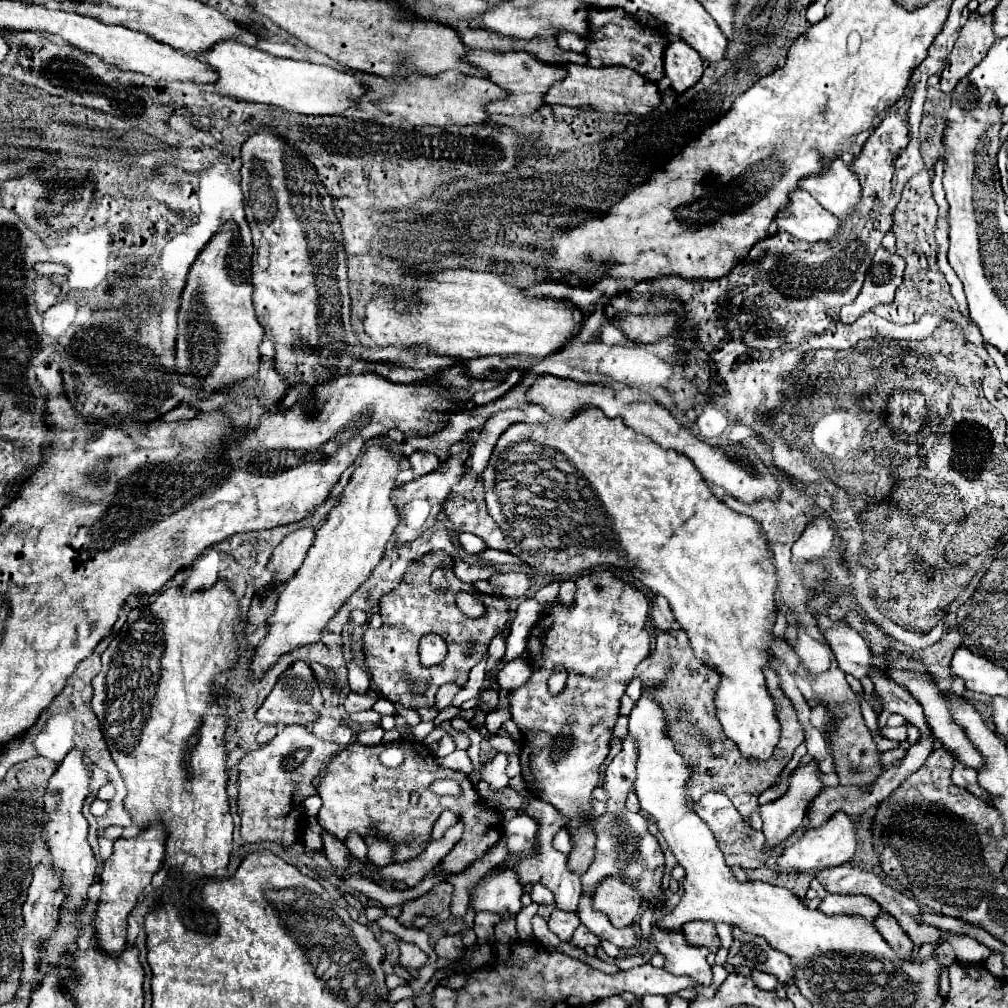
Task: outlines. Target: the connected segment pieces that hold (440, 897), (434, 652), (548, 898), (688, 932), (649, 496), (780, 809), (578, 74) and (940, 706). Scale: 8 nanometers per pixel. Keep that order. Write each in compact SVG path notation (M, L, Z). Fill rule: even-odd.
M442 880L438 882L430 892L426 892L424 896L420 896L418 900L410 900L402 904L402 914L398 918L400 924L410 926L412 920L420 914L434 918L434 920L446 920L448 918L448 906L450 906L450 898L452 898L452 884Z
M428 634L420 640L420 662L422 666L436 666L446 656L446 642L438 634Z
M534 884L532 890L530 890L530 896L532 896L532 900L536 904L554 904L552 892L546 886L542 886L542 884Z
M690 922L682 928L682 934L688 938L688 942L692 942L696 946L706 946L710 950L708 960L710 960L710 964L714 964L714 956L716 956L718 944L720 944L714 922Z
M588 408L586 412L578 412L578 416L562 422L562 424L512 424L498 440L494 454L490 456L490 464L488 468L482 472L482 482L484 482L484 492L486 492L486 506L488 506L488 514L494 518L494 522L500 526L500 530L506 536L508 548L506 552L510 552L512 556L518 556L522 562L532 564L526 572L514 572L499 574L490 578L489 582L500 586L500 592L505 597L523 597L530 588L530 576L532 574L552 574L552 576L572 576L578 572L584 572L588 568L594 568L596 560L600 560L602 564L612 564L616 568L628 568L622 570L626 574L630 574L632 578L636 578L638 582L642 582L648 590L662 594L672 612L676 622L682 626L682 630L688 634L692 650L696 654L696 658L700 658L702 662L706 662L710 668L714 668L720 674L720 684L718 690L714 694L714 704L716 704L716 714L718 720L724 728L724 734L734 740L740 748L740 752L746 758L756 758L756 760L768 760L778 744L778 734L780 734L780 722L776 716L776 708L774 708L774 700L766 688L766 680L764 680L764 668L770 664L772 660L772 650L770 650L770 642L774 638L778 638L774 634L774 624L778 620L778 604L774 598L776 586L778 586L778 576L776 576L776 566L774 566L774 554L768 546L768 538L764 534L764 530L760 528L760 524L746 514L738 514L734 510L730 510L724 502L716 500L714 494L710 492L710 488L704 484L702 474L694 468L694 464L674 452L674 450L662 450L658 444L654 444L650 438L630 430L628 426L624 426L622 420L618 418L606 418L602 416L602 412L598 412L596 408Z
M810 762L808 766L804 768L796 768L792 772L792 778L790 778L790 788L788 792L780 798L780 800L774 800L772 804L766 804L766 806L760 806L760 816L762 816L762 832L766 836L766 848L774 848L778 846L782 840L786 840L804 820L806 816L806 806L810 800L814 800L814 796L818 796L818 792L822 790L822 782L820 782L820 770L818 770L818 762Z
M568 64L568 76L558 84L552 84L550 92L544 96L546 104L564 104L564 106L592 106L598 112L612 114L634 114L646 116L660 104L658 88L652 82L646 82L644 76L636 74L624 66L602 66L594 68L588 64Z
M888 652L888 660L890 660L890 674L892 674L892 678L900 684L900 686L904 686L920 704L922 704L922 708L924 708L924 714L926 714L926 720L928 720L928 724L930 724L930 728L932 728L932 734L942 742L942 746L954 756L954 758L958 758L958 760L962 760L962 764L966 764L968 768L974 768L974 770L978 770L980 766L982 766L982 756L978 754L978 750L970 744L970 740L966 740L966 734L950 720L950 712L948 712L948 708L946 708L946 704L944 704L944 698L942 698L942 694L940 694L940 688L938 688L938 684L934 682L934 678L928 674L928 672L924 672L926 668L922 666L922 662L916 662L916 660L912 660L912 658L908 658L908 656L890 656L892 652Z

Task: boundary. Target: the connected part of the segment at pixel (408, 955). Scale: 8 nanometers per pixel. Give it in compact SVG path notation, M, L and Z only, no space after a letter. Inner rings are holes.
M398 942L400 948L400 964L408 970L418 970L428 962L428 954L424 954L418 946L408 942Z

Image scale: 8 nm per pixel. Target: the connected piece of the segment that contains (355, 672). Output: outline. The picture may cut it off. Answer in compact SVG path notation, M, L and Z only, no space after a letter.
M352 660L352 662L348 664L348 670L350 670L350 674L348 674L348 686L350 686L354 692L360 692L360 694L366 692L366 690L370 688L370 678L368 678L366 670L362 670L356 660Z

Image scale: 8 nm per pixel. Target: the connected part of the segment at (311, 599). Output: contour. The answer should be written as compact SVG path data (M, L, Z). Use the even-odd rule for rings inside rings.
M376 444L362 454L360 466L354 470L342 502L316 530L316 540L306 552L304 564L278 594L276 610L266 620L268 634L250 660L254 682L284 654L318 642L322 638L322 628L326 628L330 618L372 574L398 524L398 510L394 510L390 494L396 488L396 476L404 464L408 464L408 460L404 456L394 458L388 446Z

